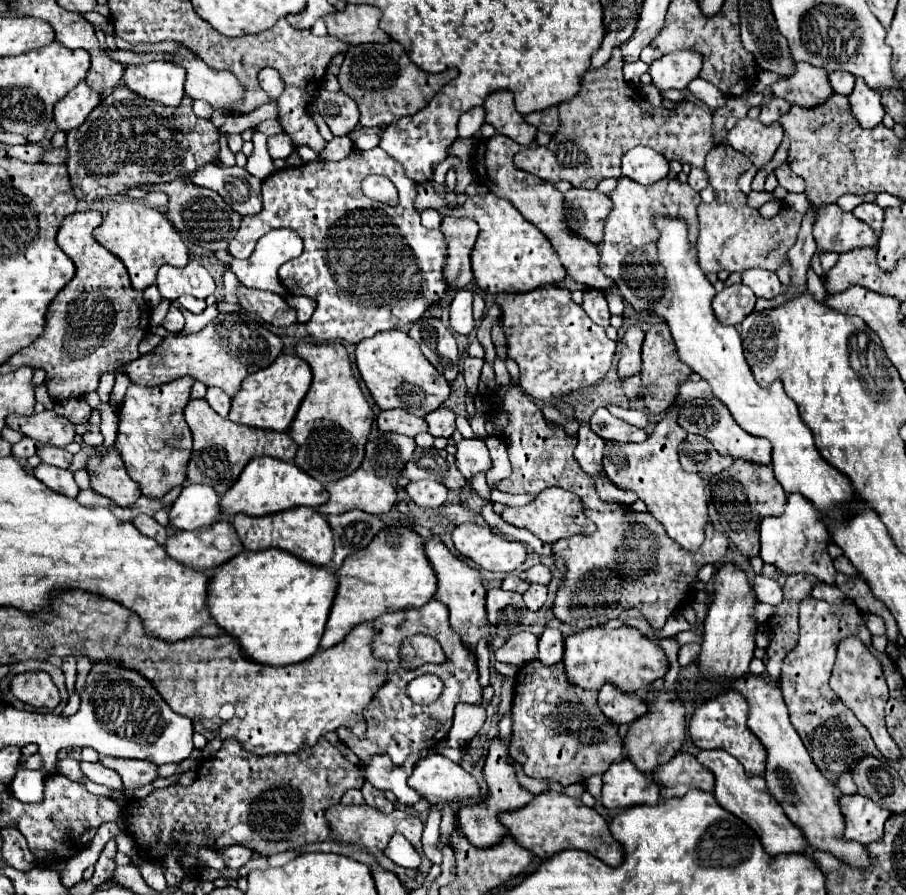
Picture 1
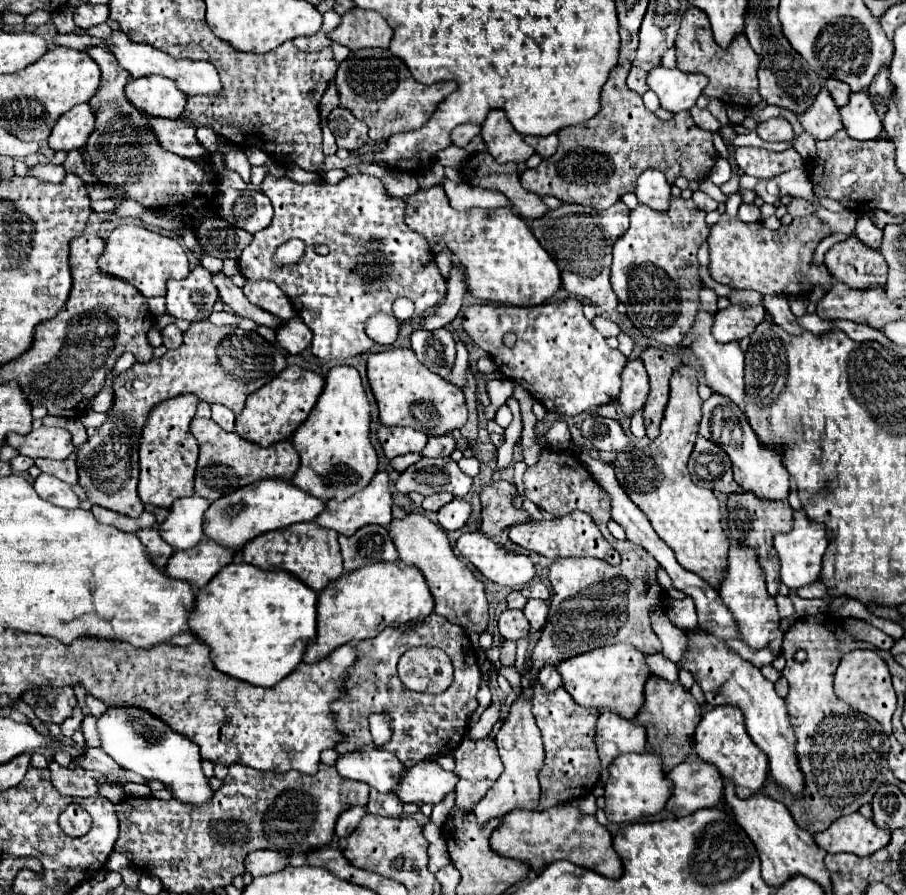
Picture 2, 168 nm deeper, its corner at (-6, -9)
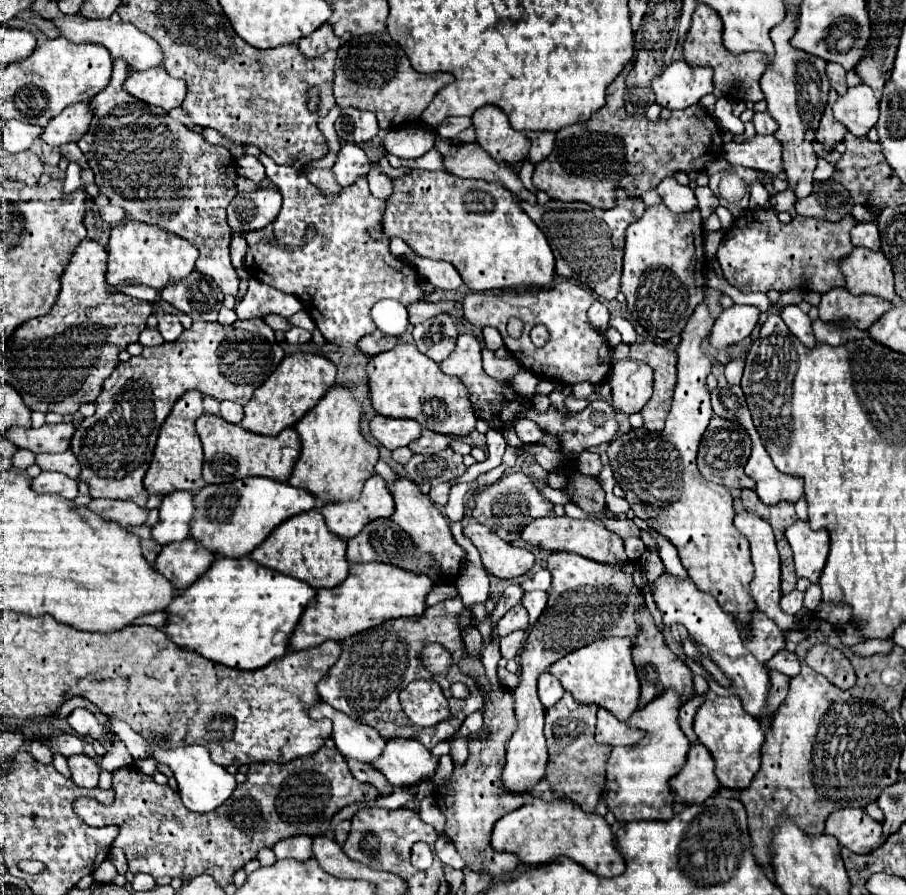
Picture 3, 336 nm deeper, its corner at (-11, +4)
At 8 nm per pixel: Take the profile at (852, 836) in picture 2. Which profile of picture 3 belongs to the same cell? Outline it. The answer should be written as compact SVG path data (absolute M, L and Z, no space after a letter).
M847 807L831 813L825 823L825 833L835 835L839 845L853 853L871 853L885 843L883 825L859 807Z

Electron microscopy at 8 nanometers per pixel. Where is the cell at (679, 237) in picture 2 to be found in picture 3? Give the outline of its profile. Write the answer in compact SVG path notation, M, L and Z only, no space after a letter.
M659 203L659 205L647 207L643 217L627 227L621 291L627 297L629 311L649 331L649 335L667 341L673 335L679 335L683 331L695 307L703 301L703 291L705 291L703 265L705 265L703 219L701 219L699 207L685 213L673 213L663 203Z

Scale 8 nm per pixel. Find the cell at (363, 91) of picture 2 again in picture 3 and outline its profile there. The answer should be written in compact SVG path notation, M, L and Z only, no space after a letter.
M375 33L375 35L351 37L337 51L335 87L333 87L337 105L373 111L377 115L381 129L395 129L407 123L415 123L419 115L429 107L437 91L449 83L453 83L451 73L423 75L415 71L401 45L395 43L389 35L377 37Z

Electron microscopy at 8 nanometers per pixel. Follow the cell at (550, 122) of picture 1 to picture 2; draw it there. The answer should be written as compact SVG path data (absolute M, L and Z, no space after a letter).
M550 134L550 136L526 136L524 140L536 150L536 154L540 154L540 158L550 158L556 152L556 146L558 146L558 136L556 134Z

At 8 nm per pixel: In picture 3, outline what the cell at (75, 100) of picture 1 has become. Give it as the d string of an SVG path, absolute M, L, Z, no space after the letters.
M87 103L69 105L67 109L63 109L63 113L49 121L49 125L43 129L41 139L53 147L79 141L87 133L91 119L93 113Z

